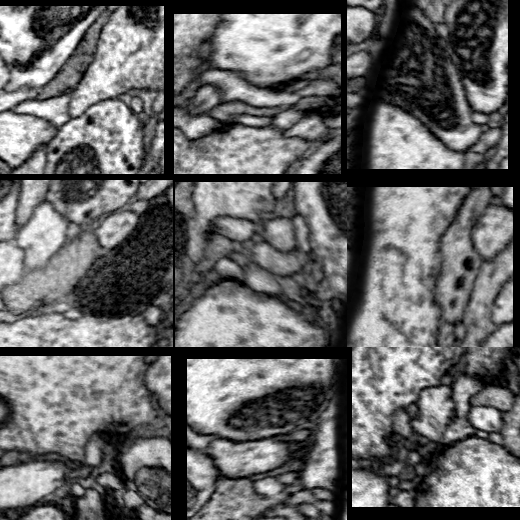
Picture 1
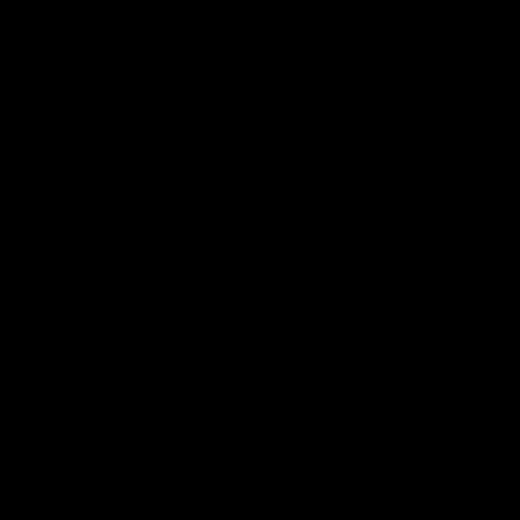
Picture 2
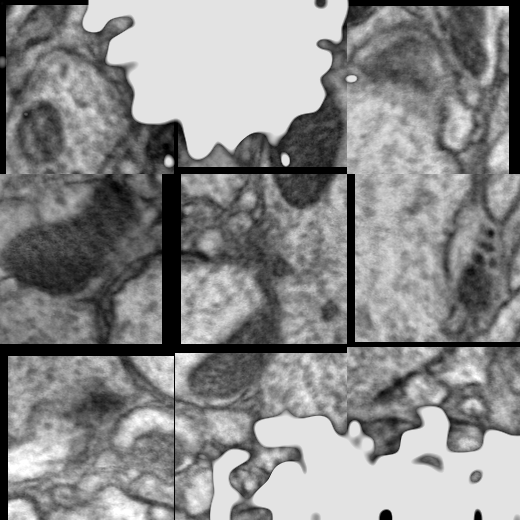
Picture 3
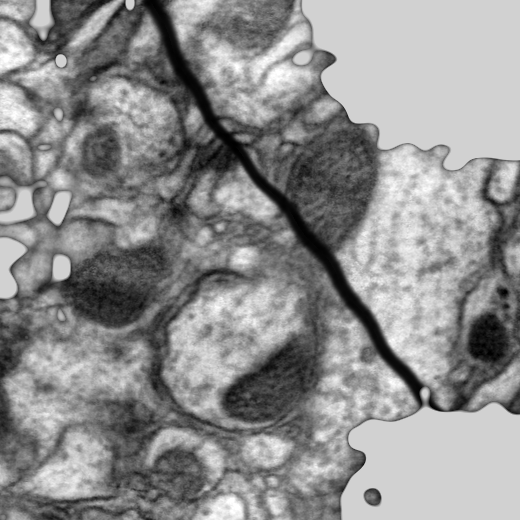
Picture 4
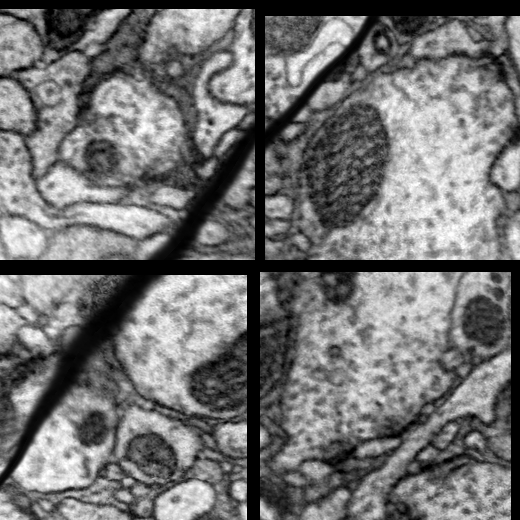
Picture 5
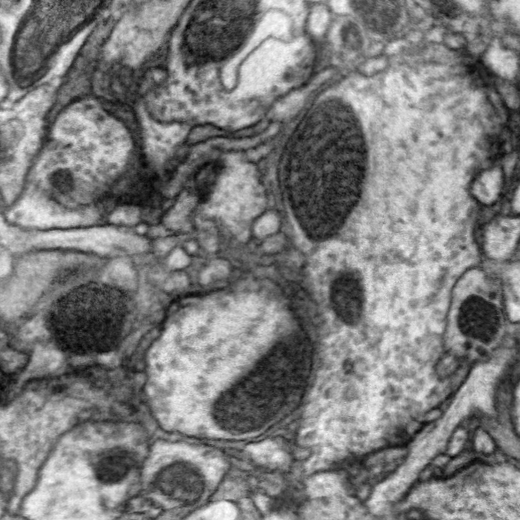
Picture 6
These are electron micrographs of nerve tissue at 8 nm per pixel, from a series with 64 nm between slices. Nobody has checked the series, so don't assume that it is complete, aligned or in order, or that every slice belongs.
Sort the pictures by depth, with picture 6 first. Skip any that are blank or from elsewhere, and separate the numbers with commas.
6, 5, 4, 3, 1

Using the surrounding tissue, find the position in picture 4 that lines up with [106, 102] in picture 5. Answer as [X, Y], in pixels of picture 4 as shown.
[102, 95]

